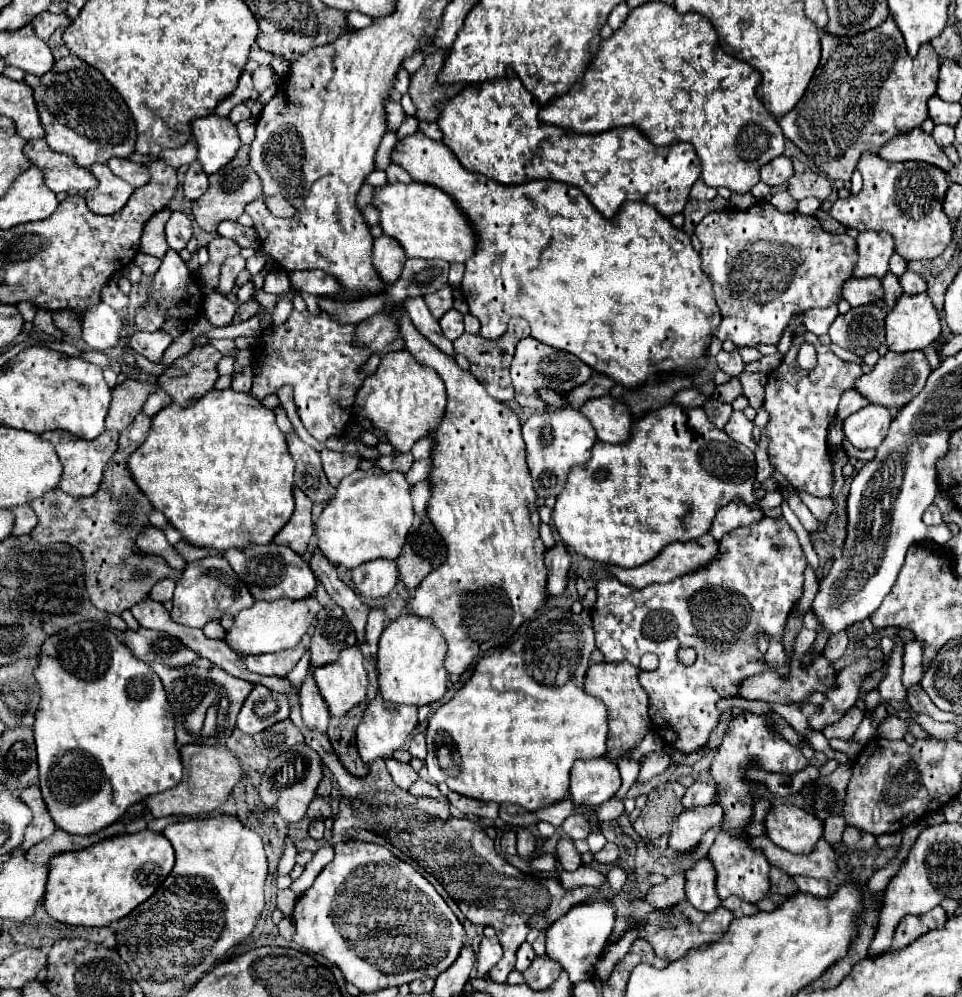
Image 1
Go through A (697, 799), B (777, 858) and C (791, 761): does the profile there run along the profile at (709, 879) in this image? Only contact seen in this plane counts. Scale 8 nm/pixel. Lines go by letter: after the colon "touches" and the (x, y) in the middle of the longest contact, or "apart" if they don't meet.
A: apart
B: apart
C: touches (715, 878)

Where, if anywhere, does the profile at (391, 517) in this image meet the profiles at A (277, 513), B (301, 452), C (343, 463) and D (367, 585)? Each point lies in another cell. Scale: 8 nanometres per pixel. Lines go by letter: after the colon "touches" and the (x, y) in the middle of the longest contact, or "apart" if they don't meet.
A: apart
B: touches (332, 496)
C: touches (345, 476)
D: touches (373, 560)

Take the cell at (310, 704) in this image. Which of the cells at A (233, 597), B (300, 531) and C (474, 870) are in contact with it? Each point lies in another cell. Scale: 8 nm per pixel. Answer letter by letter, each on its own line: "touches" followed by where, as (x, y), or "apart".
A: apart
B: apart
C: touches (302, 717)

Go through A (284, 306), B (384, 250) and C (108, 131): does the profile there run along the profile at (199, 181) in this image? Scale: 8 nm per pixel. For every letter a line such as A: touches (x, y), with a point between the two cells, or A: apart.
A: apart
B: apart
C: apart

